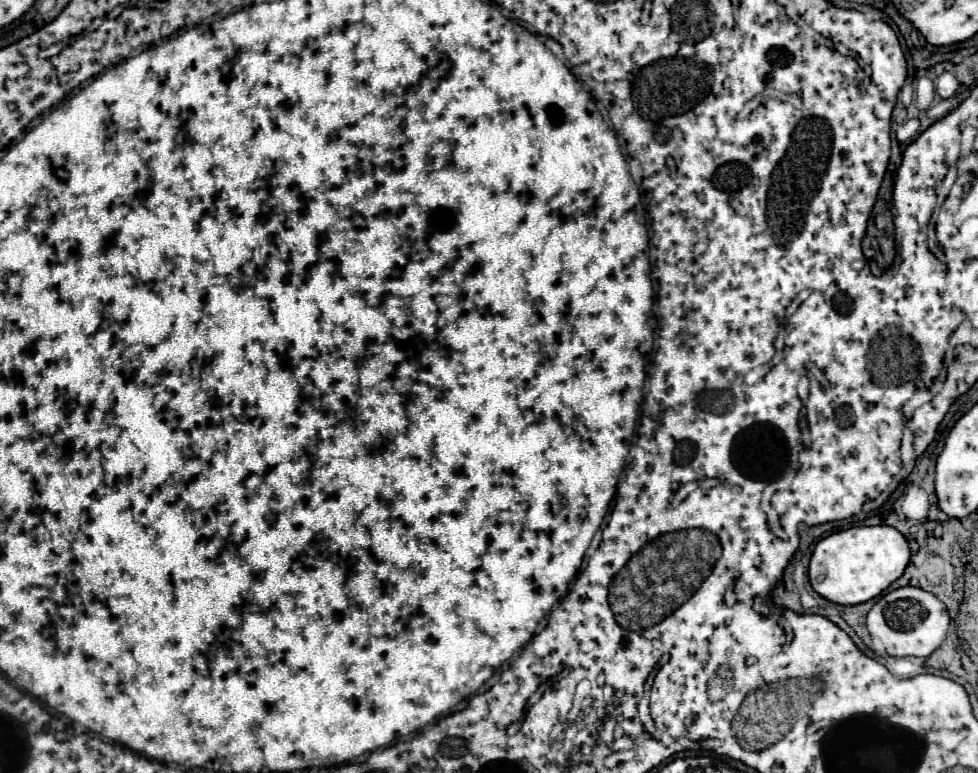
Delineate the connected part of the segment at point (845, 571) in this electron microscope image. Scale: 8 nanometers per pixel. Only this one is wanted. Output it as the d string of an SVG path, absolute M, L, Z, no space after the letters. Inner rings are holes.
M853 526L817 542L809 562L809 582L819 596L833 604L861 604L887 590L907 568L909 556L907 540L899 530L891 526ZM819 576L823 576L821 582Z

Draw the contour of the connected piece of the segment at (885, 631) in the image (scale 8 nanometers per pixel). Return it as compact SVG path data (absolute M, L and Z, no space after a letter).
M913 586L897 588L881 596L867 614L867 630L871 638L883 642L889 656L929 656L945 640L947 628L949 614L945 604L937 596Z

